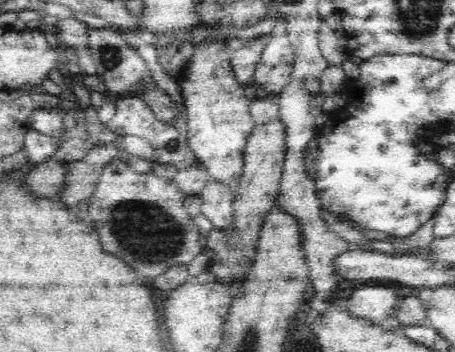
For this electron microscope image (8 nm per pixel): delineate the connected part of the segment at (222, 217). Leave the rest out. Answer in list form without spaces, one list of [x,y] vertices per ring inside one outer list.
[[[209,180],[199,197],[201,212],[213,224],[215,229],[229,233],[233,231],[233,202],[234,194],[224,183]]]

